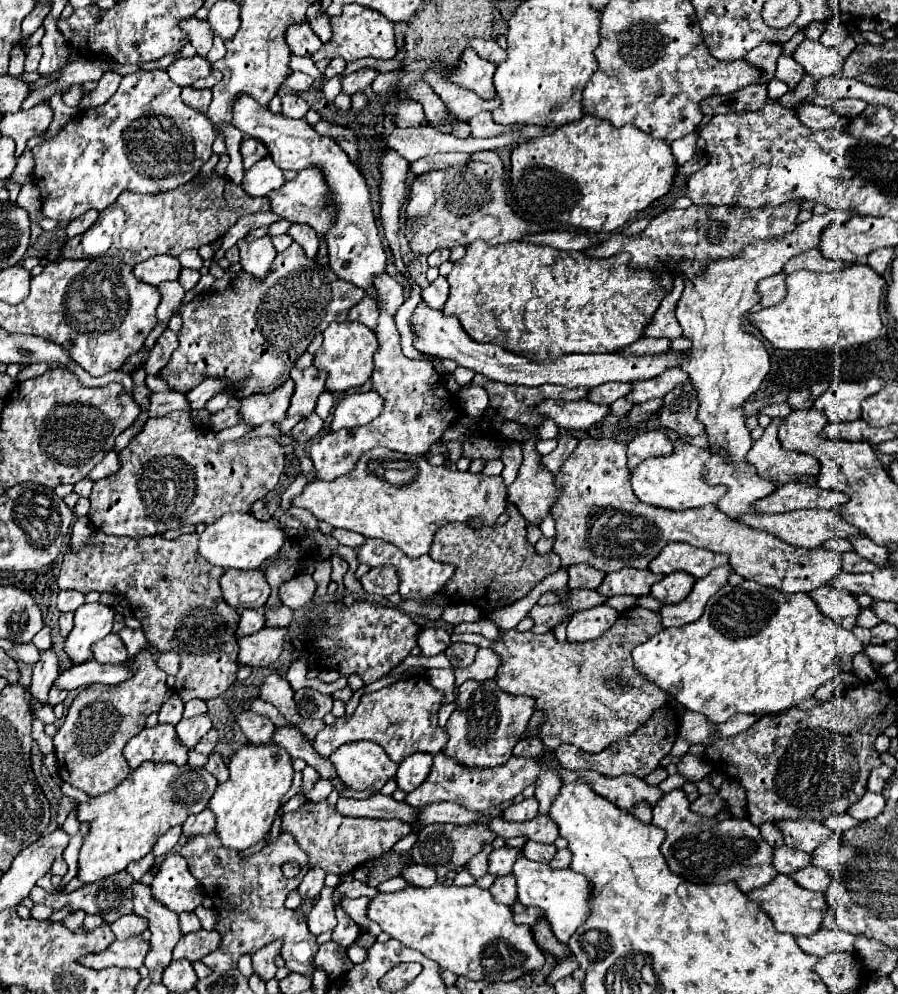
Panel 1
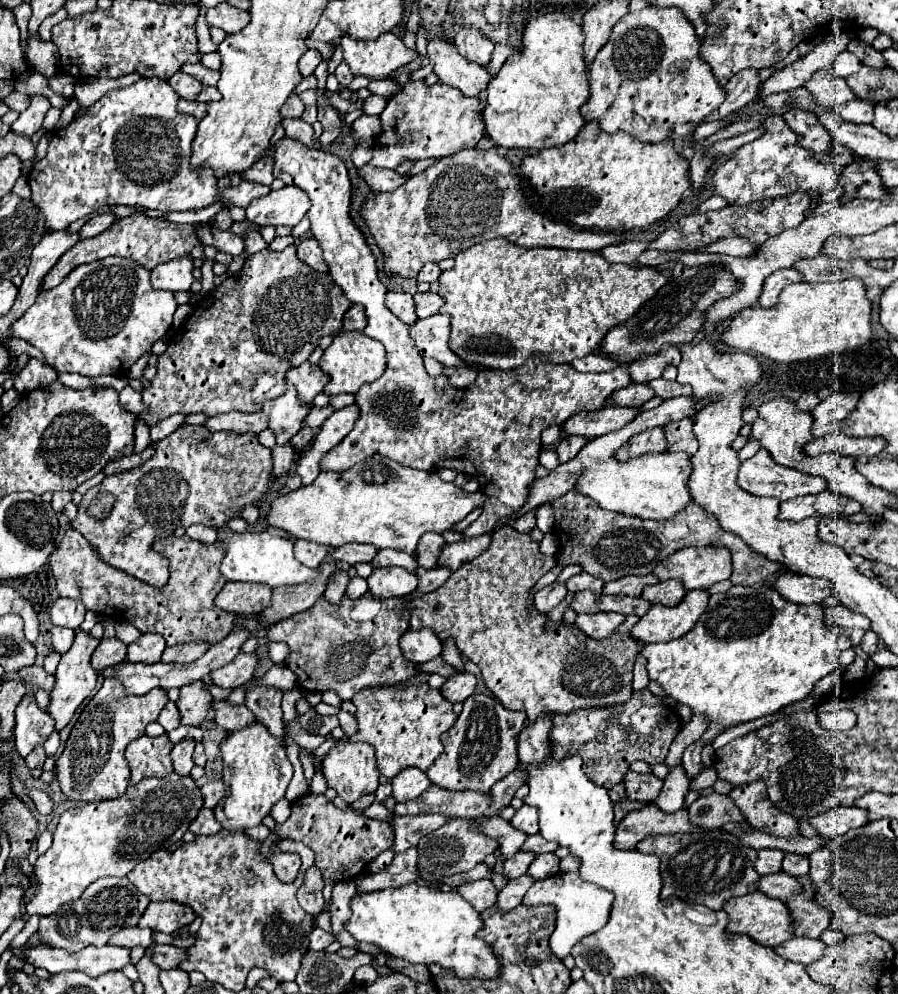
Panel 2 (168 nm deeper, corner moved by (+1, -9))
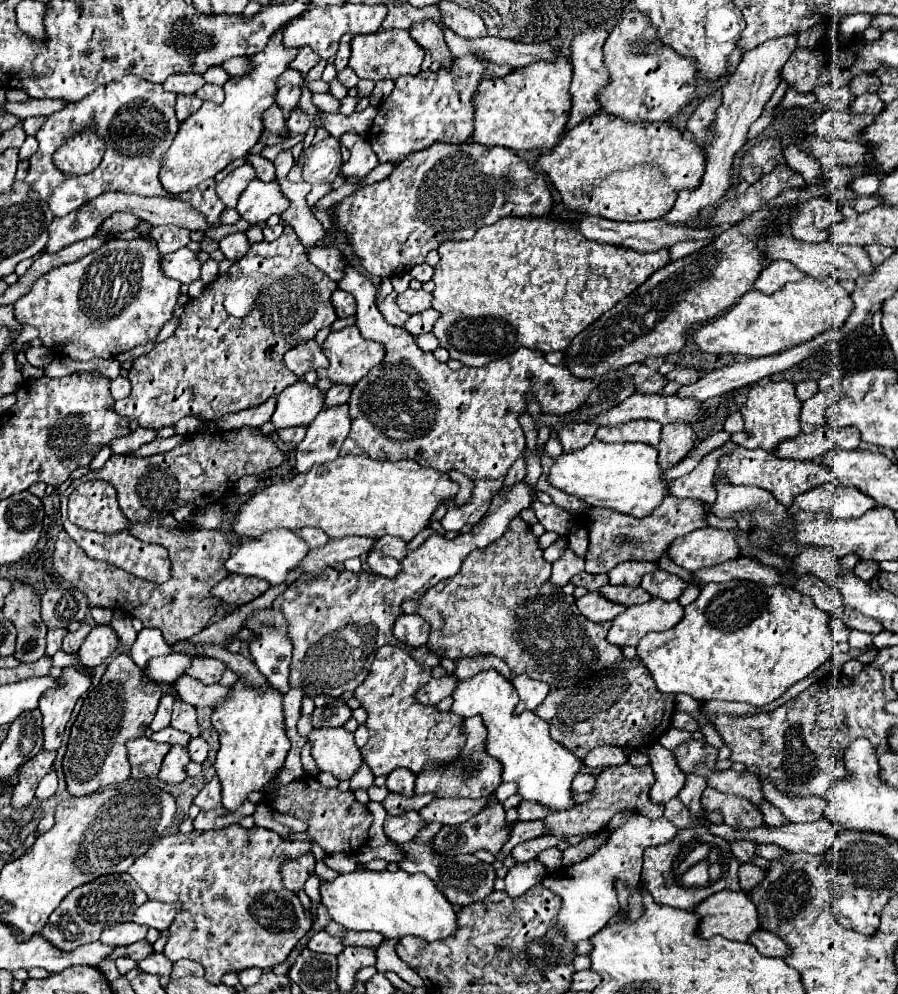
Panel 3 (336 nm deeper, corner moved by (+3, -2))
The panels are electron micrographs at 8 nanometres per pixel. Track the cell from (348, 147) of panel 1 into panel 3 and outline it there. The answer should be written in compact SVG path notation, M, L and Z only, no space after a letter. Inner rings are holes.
M273 104L269 110L265 110L263 124L265 124L265 130L269 130L269 132L277 132L279 136L287 134L287 122L285 122L283 112L277 104Z

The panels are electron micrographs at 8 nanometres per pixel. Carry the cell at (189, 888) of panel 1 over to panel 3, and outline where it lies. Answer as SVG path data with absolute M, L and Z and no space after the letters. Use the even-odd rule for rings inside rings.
M147 900L143 906L137 908L133 922L151 926L151 928L157 928L163 932L171 926L171 922L179 910L181 910L181 902L165 904L165 902L157 902L157 900Z

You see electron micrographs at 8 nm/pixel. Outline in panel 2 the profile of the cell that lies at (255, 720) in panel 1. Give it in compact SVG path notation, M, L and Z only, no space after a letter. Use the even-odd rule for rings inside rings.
M213 699L211 707L215 709L215 723L227 731L237 731L255 721L255 715L245 705L231 705L227 699Z

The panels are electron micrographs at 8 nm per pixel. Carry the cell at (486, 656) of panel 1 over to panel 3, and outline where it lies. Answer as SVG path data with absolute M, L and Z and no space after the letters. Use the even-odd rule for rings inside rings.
M447 674L439 680L431 680L423 690L417 692L417 700L421 700L423 704L439 704L443 698L453 694L453 688L457 688L459 678L453 674Z

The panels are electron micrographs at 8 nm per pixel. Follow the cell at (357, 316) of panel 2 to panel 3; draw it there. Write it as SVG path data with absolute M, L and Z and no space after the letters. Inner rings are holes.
M335 290L333 296L333 306L335 306L335 312L339 318L349 318L349 316L355 316L355 310L357 310L357 304L355 304L355 298L349 294L349 292L343 292L343 290Z

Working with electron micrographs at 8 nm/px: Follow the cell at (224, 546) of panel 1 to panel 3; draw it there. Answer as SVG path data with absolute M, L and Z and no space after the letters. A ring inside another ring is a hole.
M277 530L277 532L267 532L265 536L245 542L237 548L235 554L229 556L229 560L225 562L225 568L229 572L235 574L243 574L243 576L255 576L261 580L267 580L271 586L277 586L281 582L291 582L295 580L295 568L301 564L301 560L307 556L309 548L305 546L305 542L291 530Z

